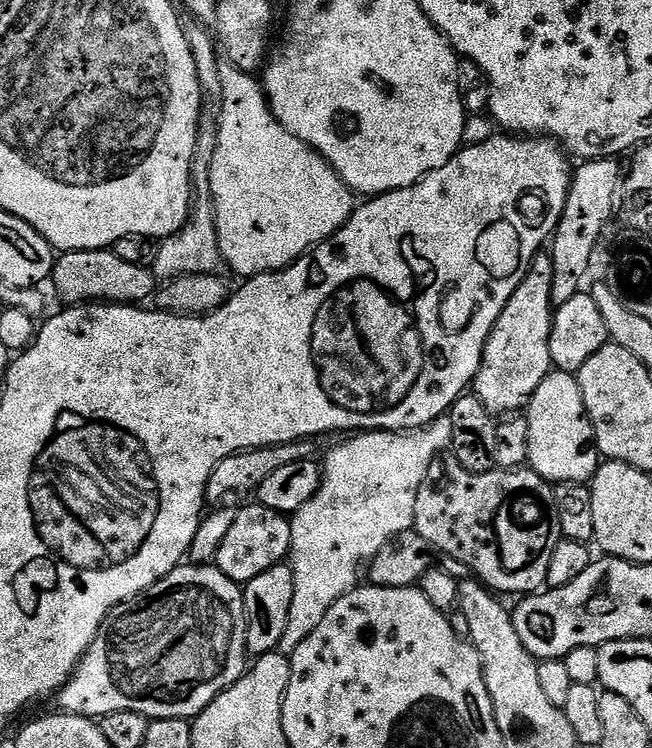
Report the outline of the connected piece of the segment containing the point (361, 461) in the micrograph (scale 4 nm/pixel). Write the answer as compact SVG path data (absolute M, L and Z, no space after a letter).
M445 414L439 416L434 422L430 422L427 428L415 432L364 430L359 434L349 435L345 440L348 441L345 444L338 445L325 460L322 460L322 475L318 486L318 494L314 494L314 498L310 498L310 502L306 502L306 506L302 506L297 512L291 513L290 516L292 521L290 563L294 574L294 602L290 602L290 618L286 618L286 630L282 633L282 642L278 649L286 657L291 657L292 652L298 650L298 646L302 646L302 642L306 642L306 638L310 638L310 634L314 634L314 626L318 626L318 622L322 622L322 618L326 618L326 610L330 610L330 606L334 606L334 602L338 602L338 598L342 598L347 592L352 591L361 583L362 566L367 565L372 556L378 554L378 550L382 550L382 546L386 546L386 542L390 542L398 534L413 531L416 491L418 486L422 486L422 478L426 478L426 470L430 470L430 462L434 462L441 454L449 451L452 442L452 420Z

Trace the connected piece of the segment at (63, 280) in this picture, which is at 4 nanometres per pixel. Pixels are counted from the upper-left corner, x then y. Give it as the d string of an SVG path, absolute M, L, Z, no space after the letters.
M114 250L94 252L66 252L53 263L50 284L68 306L89 302L111 302L114 304L143 305L153 299L158 288L156 275L151 267L134 266L134 262L125 262L118 258Z

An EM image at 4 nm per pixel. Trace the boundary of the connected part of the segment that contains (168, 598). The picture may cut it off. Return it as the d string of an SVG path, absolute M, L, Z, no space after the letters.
M185 563L179 568L175 568L170 574L166 574L154 586L150 586L144 592L140 592L134 598L122 602L117 608L112 608L108 617L100 624L98 634L94 642L86 650L86 654L80 659L80 664L75 672L66 681L64 687L58 693L59 711L69 712L75 716L87 716L89 718L99 718L118 714L119 712L133 712L148 717L149 721L161 720L162 718L182 718L191 721L199 716L218 694L226 691L234 682L238 682L250 667L250 657L248 654L248 616L244 613L244 594L241 585L236 584L222 570L215 566L205 566L203 564Z

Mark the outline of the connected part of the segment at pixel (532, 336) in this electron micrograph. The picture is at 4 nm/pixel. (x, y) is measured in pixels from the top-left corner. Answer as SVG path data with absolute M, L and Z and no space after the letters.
M538 254L522 278L518 290L510 294L510 302L498 314L492 333L482 354L480 369L474 381L474 395L493 414L516 414L527 409L534 390L553 371L550 358L550 334L552 333L552 257Z

